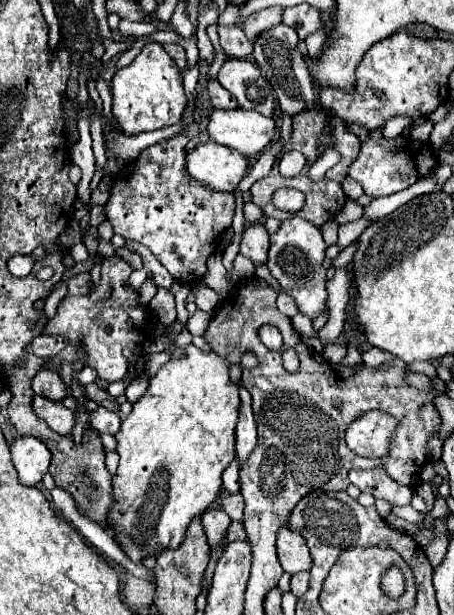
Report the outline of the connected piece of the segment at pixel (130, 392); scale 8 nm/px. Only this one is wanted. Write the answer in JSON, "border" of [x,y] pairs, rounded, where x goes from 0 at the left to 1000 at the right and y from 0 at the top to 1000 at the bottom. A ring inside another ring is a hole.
{"border":[[[306,610],[302,616],[293,616],[289,620],[289,626],[280,629],[280,636],[275,636],[275,646],[280,646],[280,652],[284,655],[297,655],[315,639],[319,639],[319,633],[324,633],[324,613],[319,610]]]}

